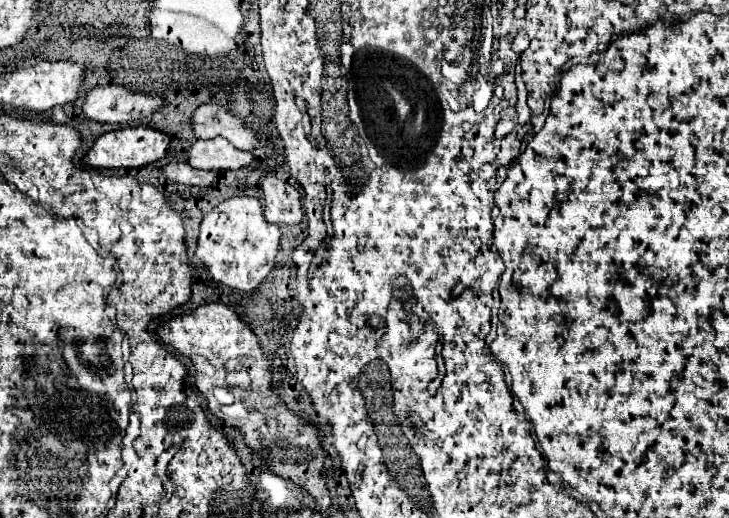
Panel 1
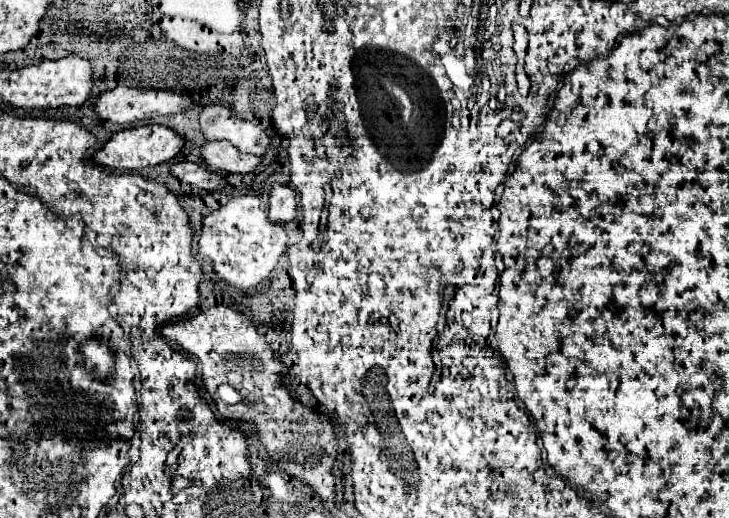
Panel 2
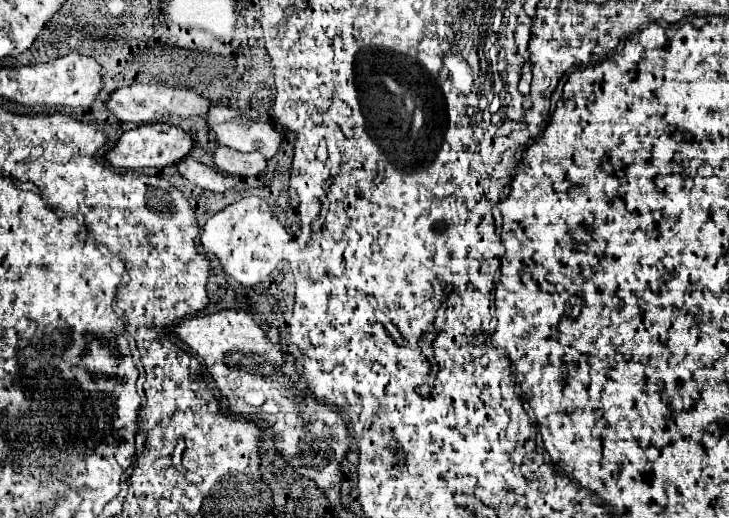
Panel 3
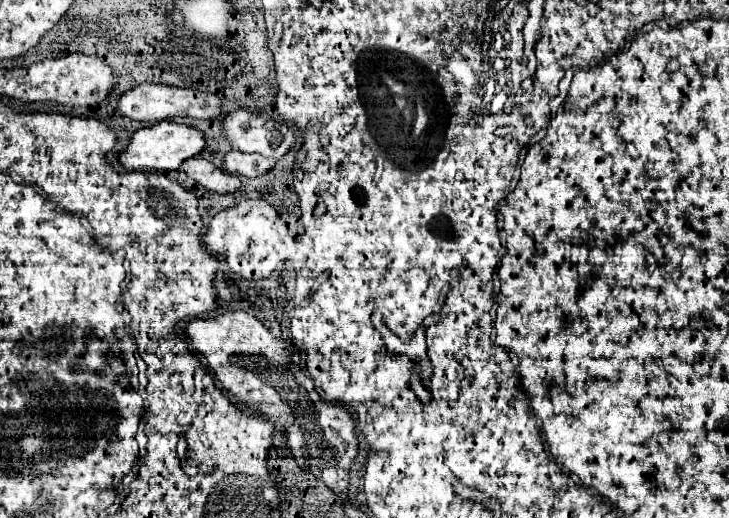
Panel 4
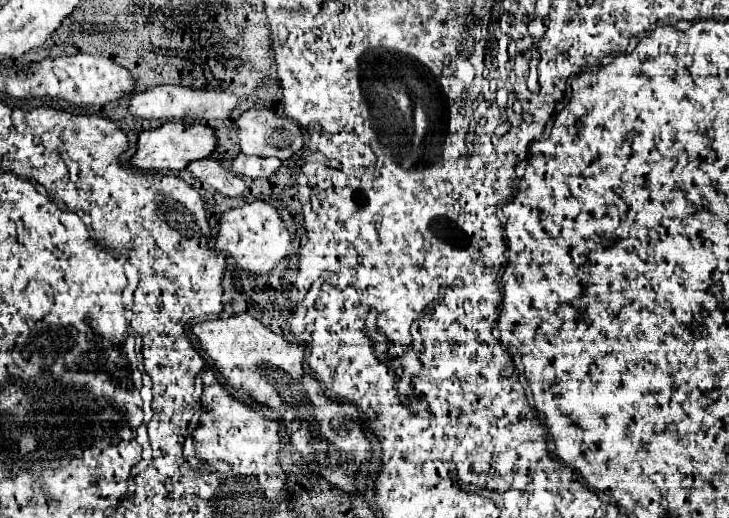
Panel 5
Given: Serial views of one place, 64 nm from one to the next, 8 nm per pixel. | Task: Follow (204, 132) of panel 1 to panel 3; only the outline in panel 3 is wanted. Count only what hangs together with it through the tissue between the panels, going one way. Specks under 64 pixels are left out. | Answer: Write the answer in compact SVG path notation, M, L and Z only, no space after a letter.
M212 106L208 124L214 130L218 144L240 152L260 152L266 158L276 156L282 140L286 138L284 128L276 128L270 122L250 120L238 110L222 106Z

